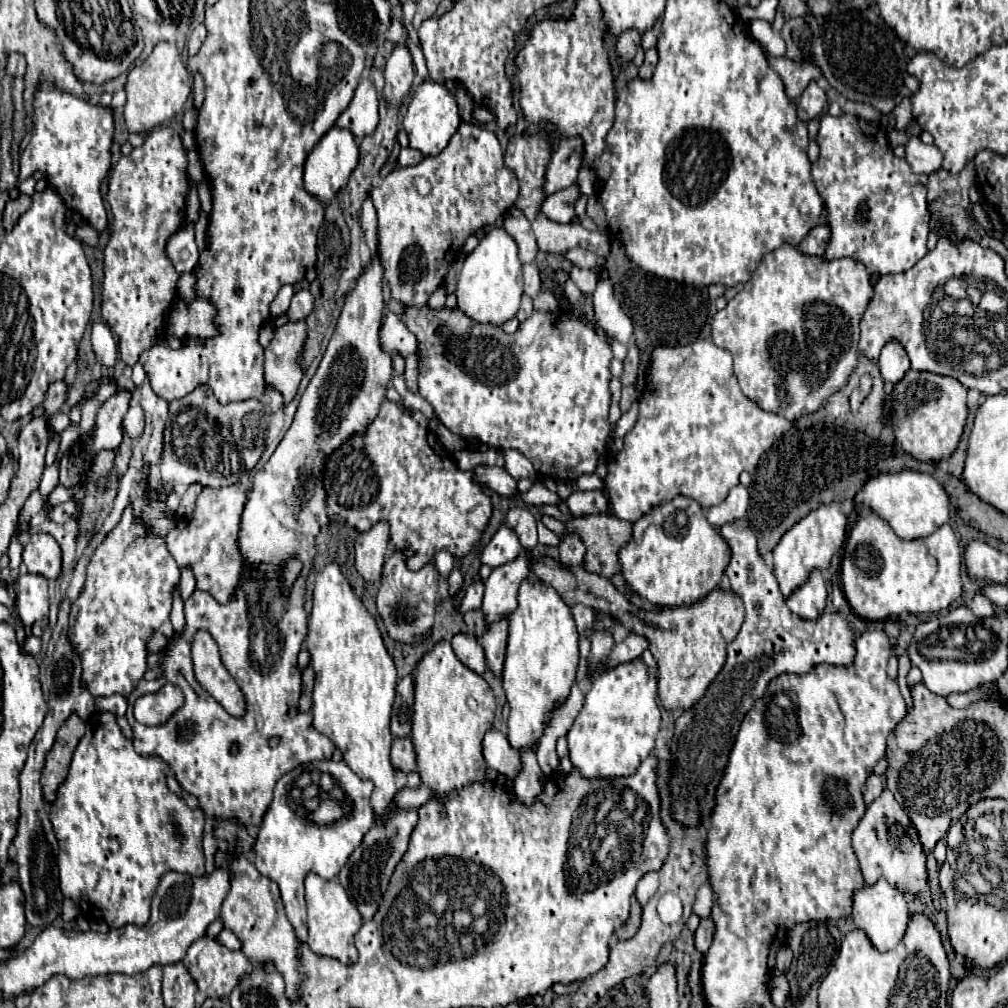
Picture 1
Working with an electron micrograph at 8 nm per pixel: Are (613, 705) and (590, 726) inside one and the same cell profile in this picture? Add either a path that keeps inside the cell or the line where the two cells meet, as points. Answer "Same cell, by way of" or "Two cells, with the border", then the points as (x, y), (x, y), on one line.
Same cell, by way of (590, 724)

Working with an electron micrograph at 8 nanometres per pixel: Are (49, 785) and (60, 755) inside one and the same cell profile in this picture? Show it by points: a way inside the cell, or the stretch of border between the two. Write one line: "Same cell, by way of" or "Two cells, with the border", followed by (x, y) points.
Same cell, by way of (62, 767)

